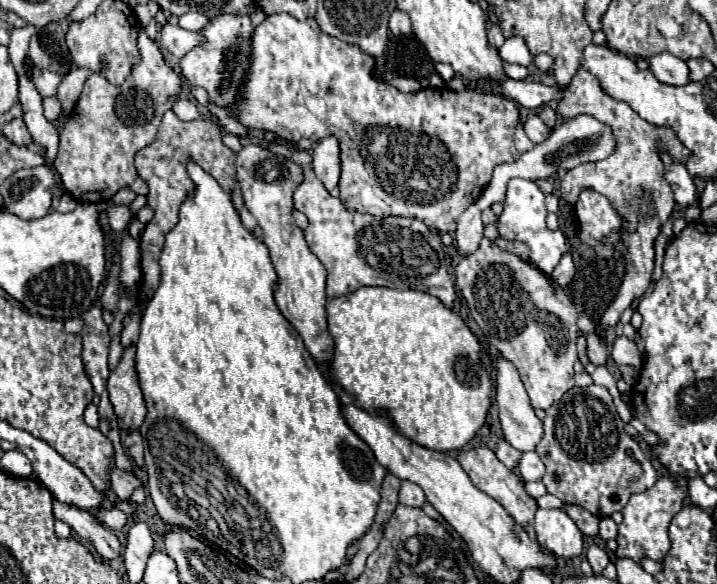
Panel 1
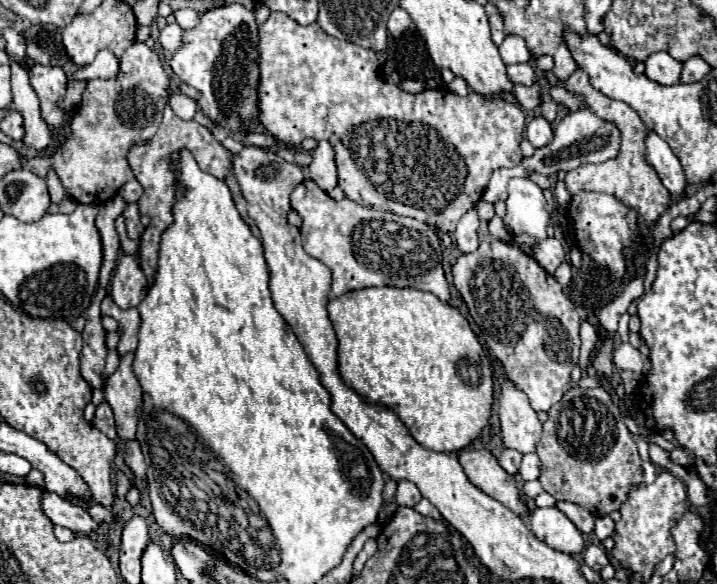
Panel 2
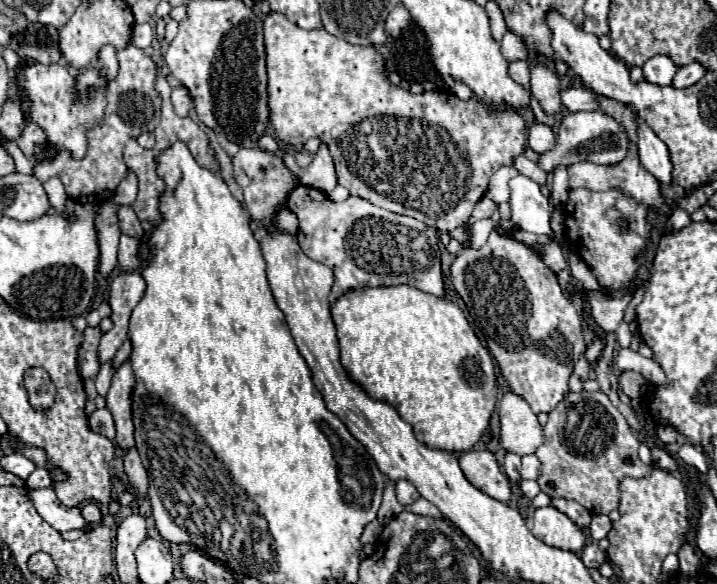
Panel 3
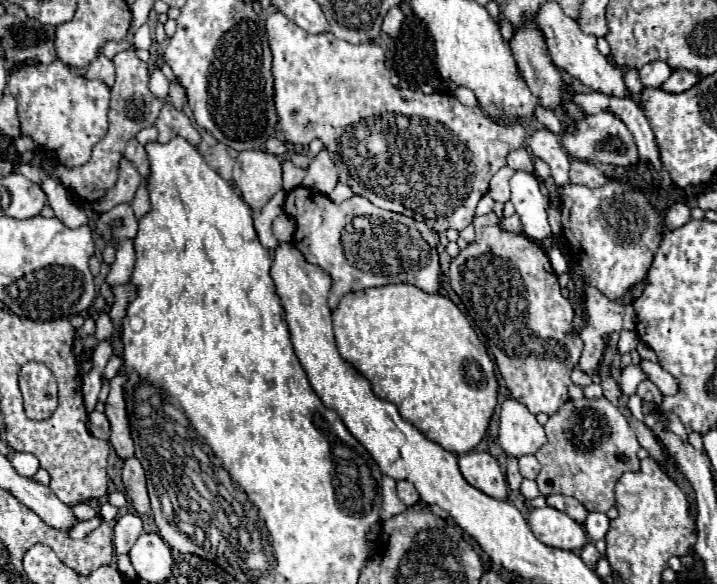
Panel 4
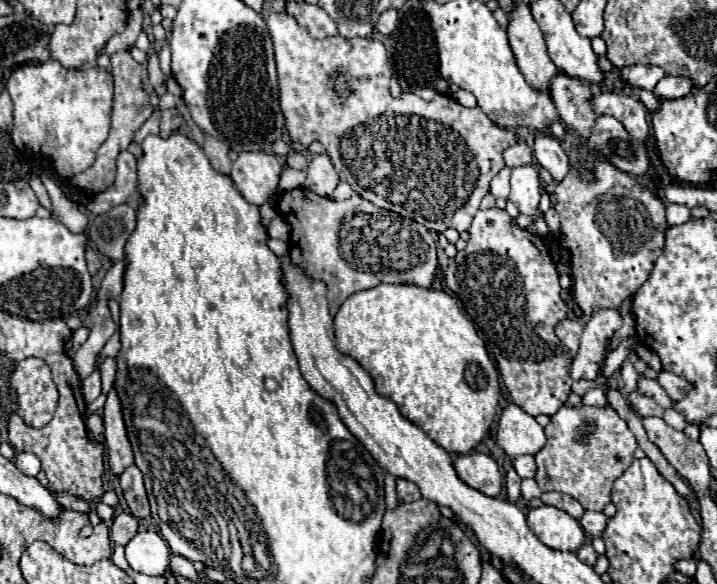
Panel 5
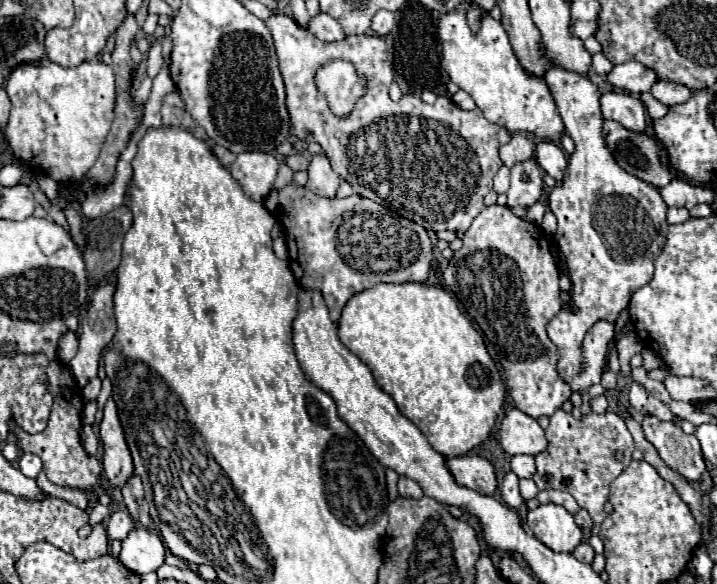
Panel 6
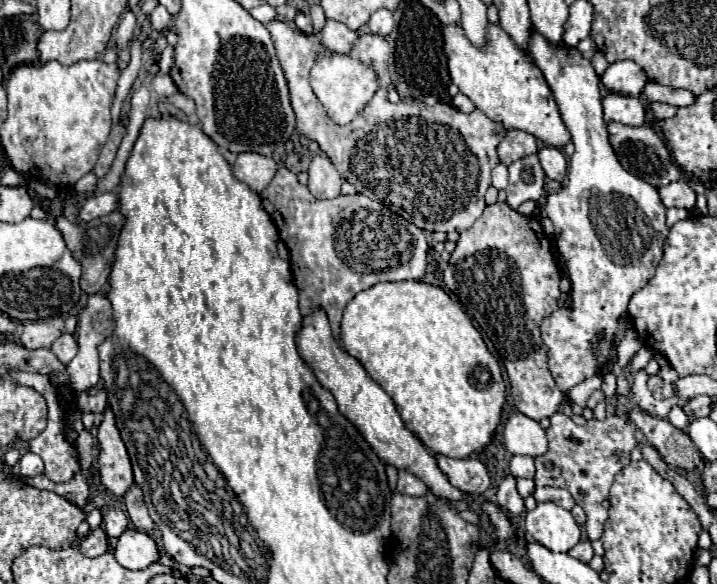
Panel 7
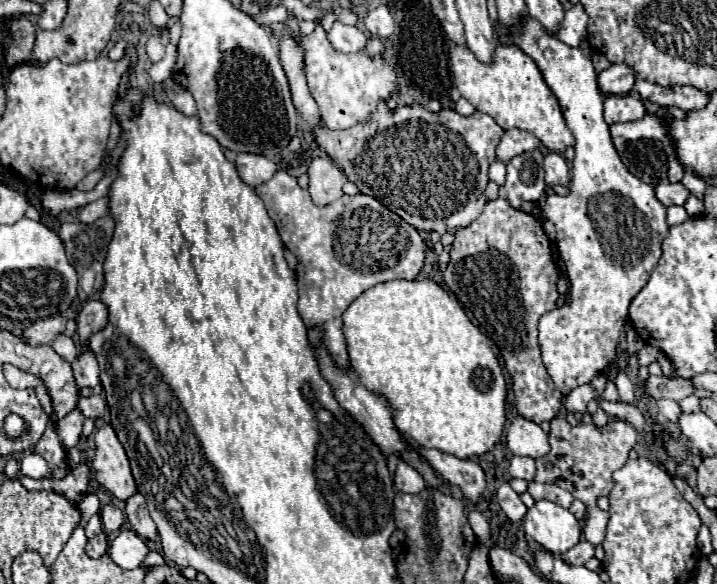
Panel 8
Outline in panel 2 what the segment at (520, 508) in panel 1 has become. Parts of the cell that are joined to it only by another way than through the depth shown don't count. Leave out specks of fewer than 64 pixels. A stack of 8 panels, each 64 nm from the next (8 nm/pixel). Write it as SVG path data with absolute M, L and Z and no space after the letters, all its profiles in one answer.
M460 450L458 460L468 476L468 480L492 496L494 500L502 502L520 518L528 516L526 504L520 500L520 492L516 486L514 476L510 476L494 458L490 450Z

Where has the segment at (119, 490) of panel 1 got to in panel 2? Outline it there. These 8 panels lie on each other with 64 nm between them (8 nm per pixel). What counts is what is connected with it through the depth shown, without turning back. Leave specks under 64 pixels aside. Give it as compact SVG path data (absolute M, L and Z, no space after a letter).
M118 472L118 474L116 474L116 496L118 496L118 498L124 498L124 496L126 496L126 492L128 492L130 488L132 488L130 478L128 478L126 474Z

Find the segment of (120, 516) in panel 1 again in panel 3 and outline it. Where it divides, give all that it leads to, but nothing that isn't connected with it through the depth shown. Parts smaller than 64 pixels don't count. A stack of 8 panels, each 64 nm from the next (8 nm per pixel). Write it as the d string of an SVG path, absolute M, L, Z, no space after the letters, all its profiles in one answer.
M86 504L86 506L82 506L82 512L84 512L84 518L86 518L90 524L100 524L100 520L102 520L100 506L96 506L96 504Z

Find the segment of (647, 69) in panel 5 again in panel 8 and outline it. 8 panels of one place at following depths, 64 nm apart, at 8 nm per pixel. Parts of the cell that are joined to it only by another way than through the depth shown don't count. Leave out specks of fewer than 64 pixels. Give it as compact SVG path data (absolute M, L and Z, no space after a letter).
M612 64L598 74L598 86L604 94L630 94L636 84L636 72L628 64Z

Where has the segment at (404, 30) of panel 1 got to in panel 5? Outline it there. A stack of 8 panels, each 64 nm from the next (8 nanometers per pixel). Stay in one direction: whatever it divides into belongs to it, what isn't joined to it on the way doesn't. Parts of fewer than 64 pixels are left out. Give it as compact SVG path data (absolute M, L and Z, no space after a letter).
M386 10L380 16L380 20L376 24L376 30L380 34L392 34L396 30L396 26L398 26L398 10Z

